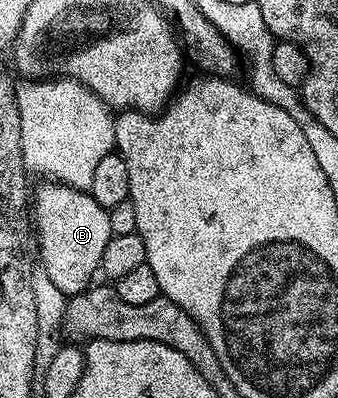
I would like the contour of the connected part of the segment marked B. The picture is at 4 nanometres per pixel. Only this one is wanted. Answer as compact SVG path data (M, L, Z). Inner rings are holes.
M58 182L44 183L44 188L33 196L33 228L37 233L37 260L41 271L49 274L53 286L61 290L64 296L70 298L92 287L91 280L100 271L99 263L105 254L105 246L111 241L109 226L109 211L101 207L84 189L71 188L68 184Z

